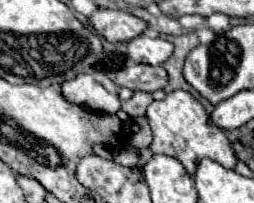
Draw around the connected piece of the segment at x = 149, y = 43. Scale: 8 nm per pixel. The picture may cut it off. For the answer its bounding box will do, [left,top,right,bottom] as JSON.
[127,37,173,65]

